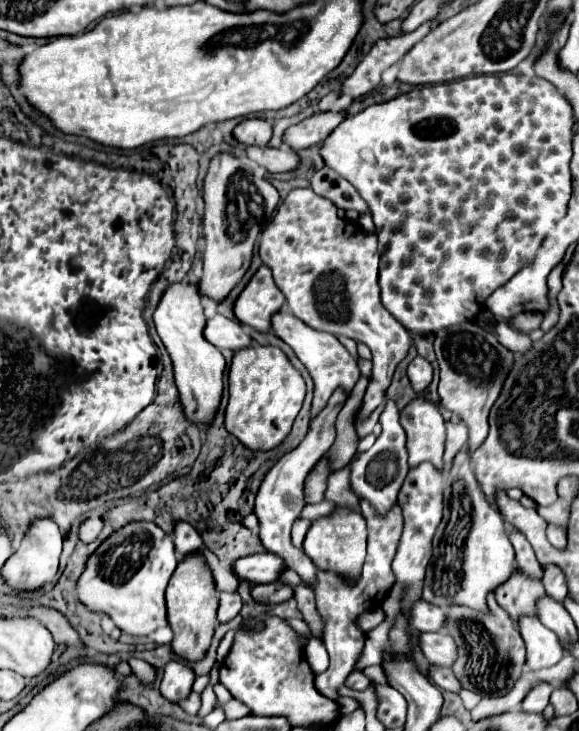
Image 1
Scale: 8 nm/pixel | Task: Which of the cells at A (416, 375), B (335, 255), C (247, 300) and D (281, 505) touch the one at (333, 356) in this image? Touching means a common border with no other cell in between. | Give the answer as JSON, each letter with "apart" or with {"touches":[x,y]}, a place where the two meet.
{"A":"apart","B":{"touches":[309,325]},"C":{"touches":[271,318]},"D":{"touches":[327,401]}}

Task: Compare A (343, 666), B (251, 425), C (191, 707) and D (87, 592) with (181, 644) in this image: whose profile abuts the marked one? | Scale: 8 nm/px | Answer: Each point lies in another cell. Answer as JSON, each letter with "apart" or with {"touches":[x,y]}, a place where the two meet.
{"A":"apart","B":"apart","C":"apart","D":{"touches":[165,591]}}

